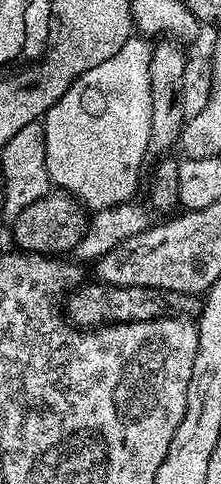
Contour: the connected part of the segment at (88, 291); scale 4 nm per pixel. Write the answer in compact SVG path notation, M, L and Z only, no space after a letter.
M101 283L93 284L86 285L83 289L80 289L81 287L75 288L75 293L72 295L70 293L65 298L65 301L67 300L67 319L76 328L86 329L85 331L97 331L107 325L128 321L155 321L157 317L167 316L168 310L174 315L190 315L196 309L195 298L189 293L165 294L159 290L145 289L144 287L108 286Z

